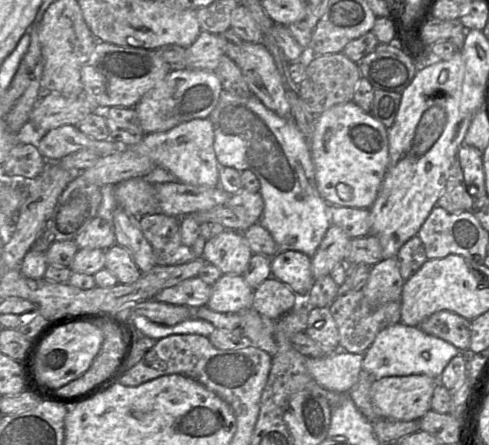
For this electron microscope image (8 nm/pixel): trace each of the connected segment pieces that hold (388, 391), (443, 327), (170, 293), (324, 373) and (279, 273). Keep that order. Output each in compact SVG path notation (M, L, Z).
M423 374L373 380L371 399L378 416L399 421L419 420L431 410L437 380Z
M438 311L418 326L422 331L451 343L460 351L467 351L470 344L471 320L448 311Z
M199 277L189 278L175 286L163 289L155 295L153 299L156 302L173 305L185 305L190 308L206 306L211 296L211 286L202 281Z
M339 350L321 358L307 357L306 367L323 388L348 393L359 380L362 362L363 354Z
M299 251L278 252L271 258L271 272L301 299L306 298L315 281L311 258Z

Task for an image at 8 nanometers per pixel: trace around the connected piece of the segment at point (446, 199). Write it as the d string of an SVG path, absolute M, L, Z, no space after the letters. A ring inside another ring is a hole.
M459 161L452 164L446 184L437 205L450 213L471 211L473 198L467 191L464 175Z

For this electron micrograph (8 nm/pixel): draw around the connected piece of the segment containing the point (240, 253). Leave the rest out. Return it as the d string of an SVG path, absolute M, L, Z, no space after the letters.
M225 229L219 235L206 241L203 258L206 263L211 263L219 268L222 274L243 275L253 253L243 236L243 233Z

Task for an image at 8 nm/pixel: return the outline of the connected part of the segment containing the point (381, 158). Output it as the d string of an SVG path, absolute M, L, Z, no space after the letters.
M353 101L335 105L316 117L310 154L316 188L328 204L370 209L389 163L387 128L381 122Z

